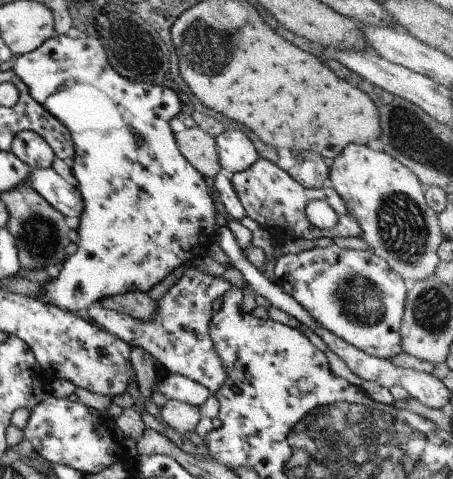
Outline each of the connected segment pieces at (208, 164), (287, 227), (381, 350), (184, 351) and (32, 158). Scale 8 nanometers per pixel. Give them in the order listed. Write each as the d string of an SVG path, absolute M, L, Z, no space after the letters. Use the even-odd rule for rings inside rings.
M197 126L175 133L174 137L183 158L203 178L214 178L220 169L214 138Z
M257 159L249 168L236 172L230 179L232 187L237 193L245 214L251 220L267 231L277 232L279 240L287 238L304 238L313 240L314 238L339 238L342 236L360 236L360 226L355 219L347 212L343 199L337 194L337 191L331 186L325 186L318 189L308 189L295 182L293 178L277 167L275 163L267 159ZM311 200L325 201L339 217L339 222L330 229L315 228L305 216L304 208Z
M332 244L326 248L312 248L301 253L282 253L276 258L273 282L294 298L321 326L356 346L368 355L388 359L402 352L400 324L409 284L393 272L375 253L344 249Z
M189 264L184 267L186 269L176 282L156 301L156 309L150 319L137 320L128 314L103 308L97 301L92 302L82 314L130 347L137 346L151 354L163 370L194 380L213 394L223 384L226 372L209 336L211 302L232 286L221 275L203 273Z
M31 131L18 132L13 138L10 150L26 165L49 168L56 154L48 146L45 139Z

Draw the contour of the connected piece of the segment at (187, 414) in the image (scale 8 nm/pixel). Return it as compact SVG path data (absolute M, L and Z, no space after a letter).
M167 399L158 409L161 422L178 432L183 438L188 438L201 418L196 406L175 399Z

